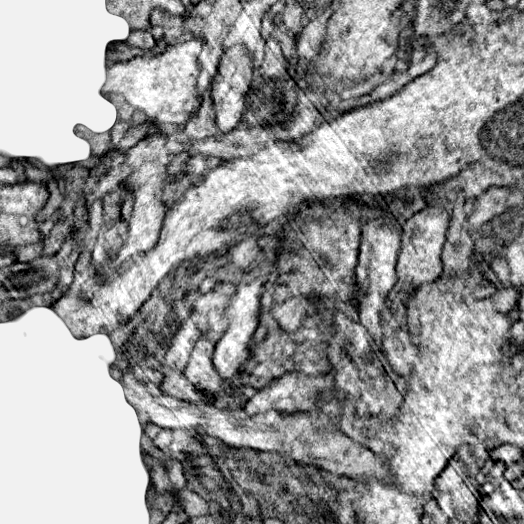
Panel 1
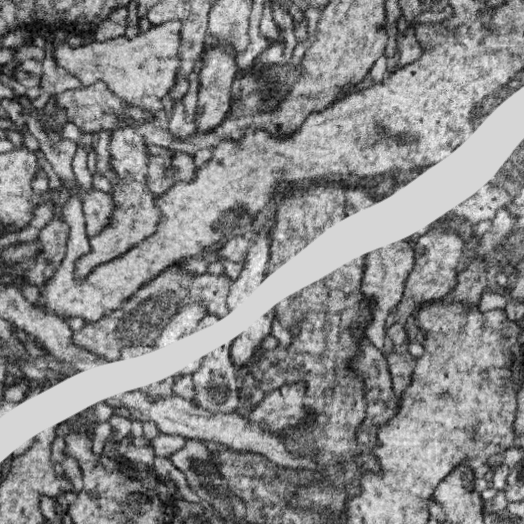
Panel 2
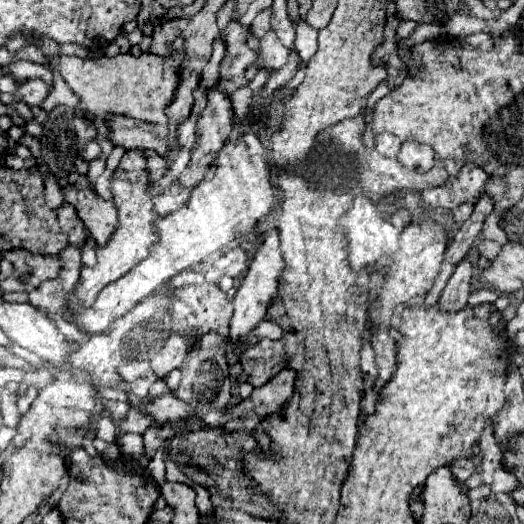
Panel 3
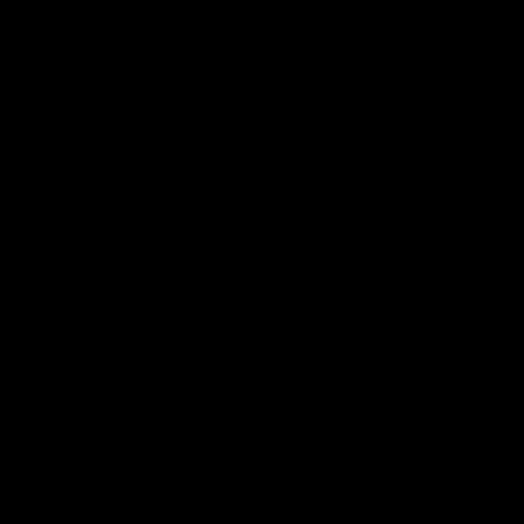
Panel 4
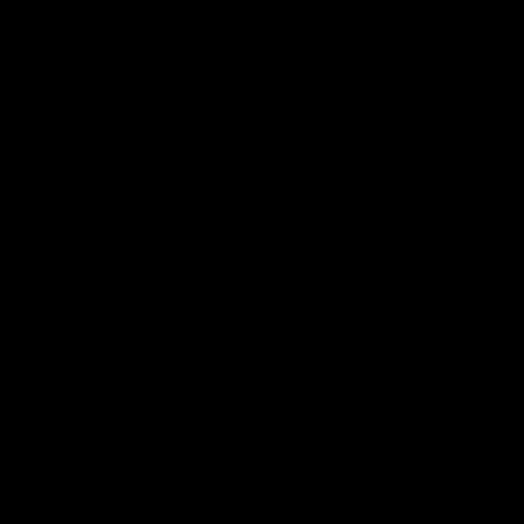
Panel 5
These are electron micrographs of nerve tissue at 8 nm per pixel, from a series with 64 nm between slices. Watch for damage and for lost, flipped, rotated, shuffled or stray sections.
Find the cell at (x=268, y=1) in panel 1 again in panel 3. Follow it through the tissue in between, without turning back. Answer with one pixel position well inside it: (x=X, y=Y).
(x=239, y=57)

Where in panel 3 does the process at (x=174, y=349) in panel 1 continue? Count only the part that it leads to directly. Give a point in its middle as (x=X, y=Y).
(x=172, y=357)

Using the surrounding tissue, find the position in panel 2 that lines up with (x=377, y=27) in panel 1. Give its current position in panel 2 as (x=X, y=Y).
(x=372, y=17)

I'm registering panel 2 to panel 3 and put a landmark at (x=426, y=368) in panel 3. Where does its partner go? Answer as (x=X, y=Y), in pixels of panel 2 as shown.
(x=433, y=379)

